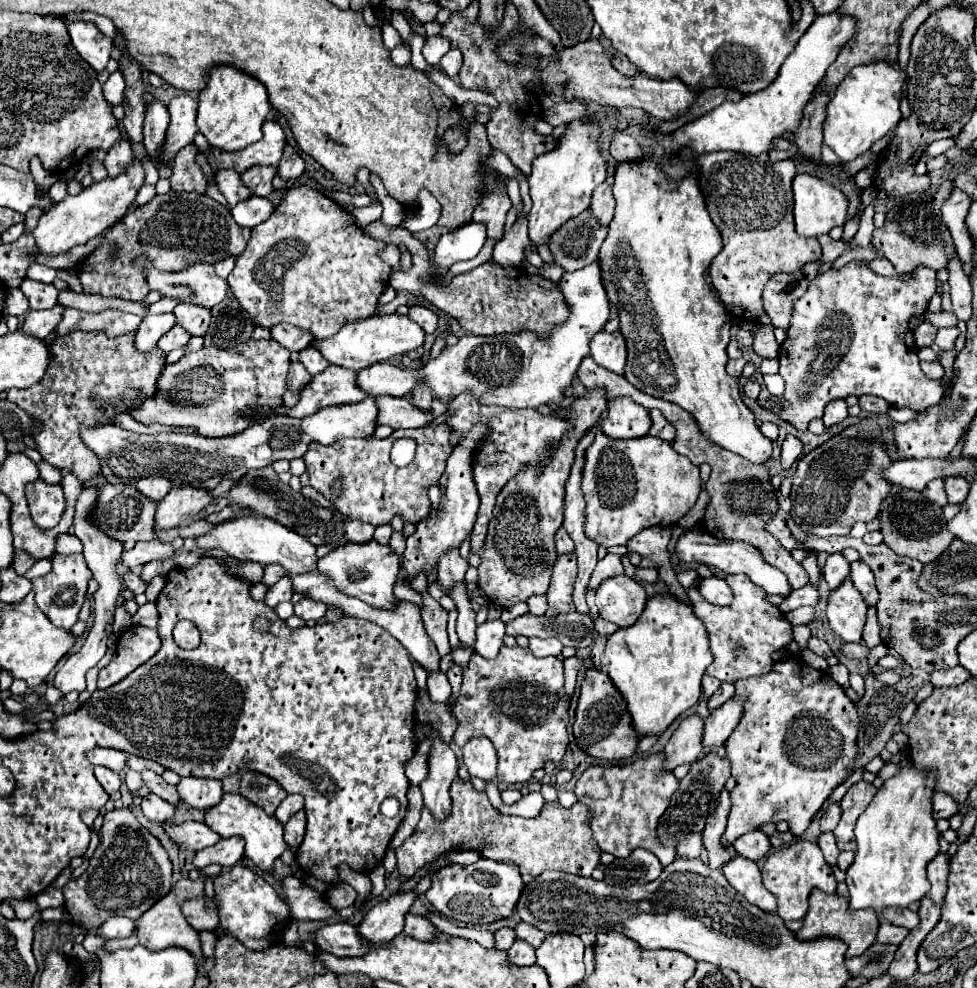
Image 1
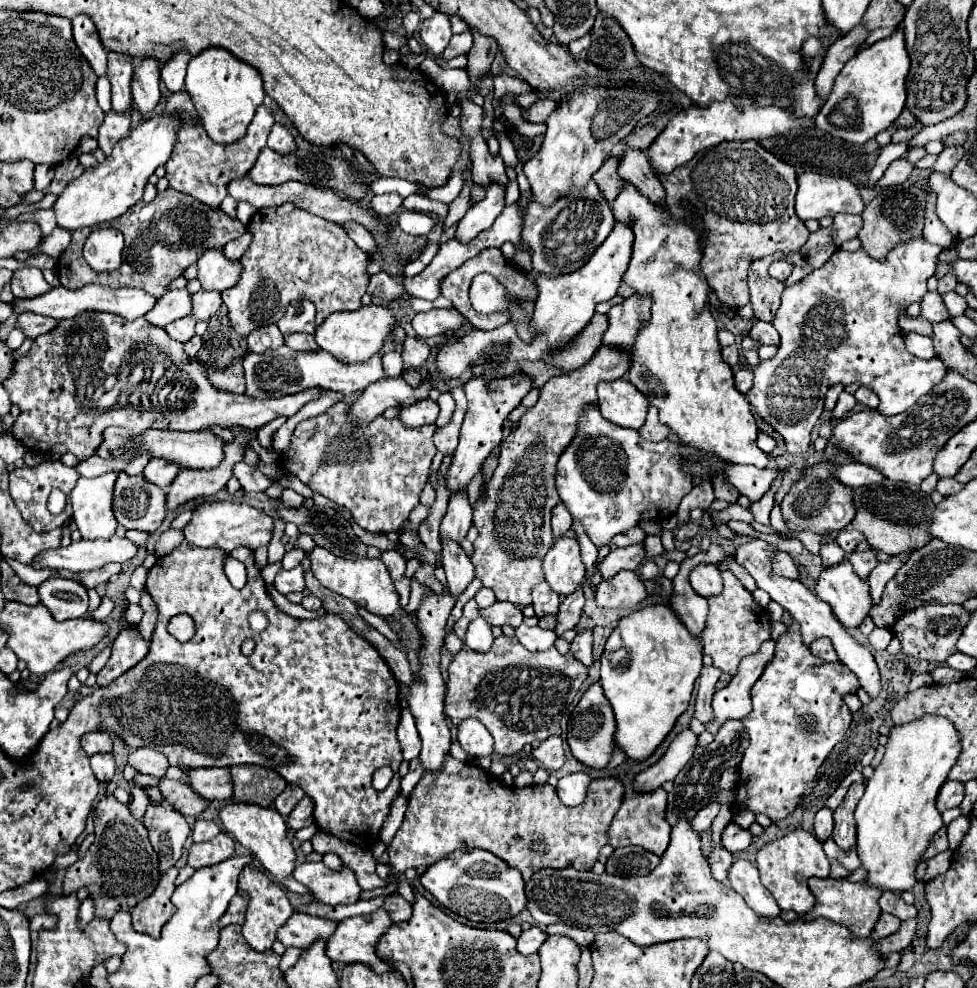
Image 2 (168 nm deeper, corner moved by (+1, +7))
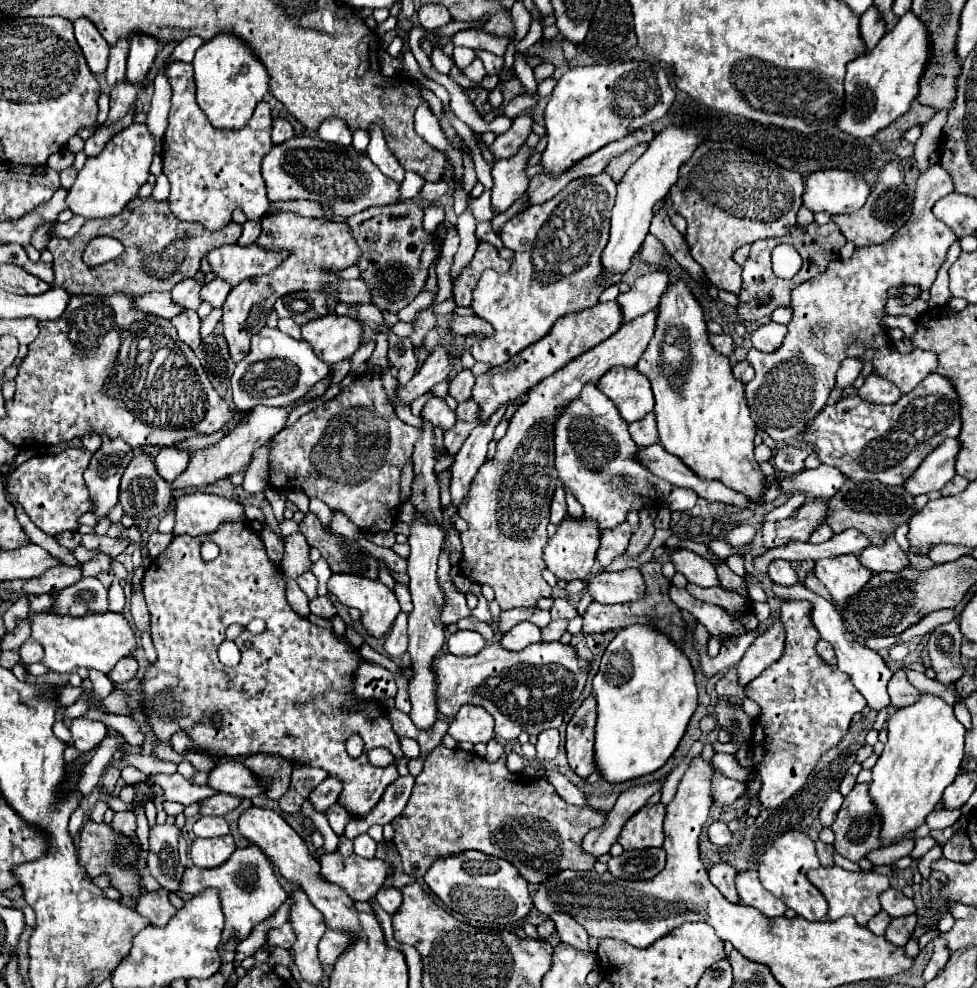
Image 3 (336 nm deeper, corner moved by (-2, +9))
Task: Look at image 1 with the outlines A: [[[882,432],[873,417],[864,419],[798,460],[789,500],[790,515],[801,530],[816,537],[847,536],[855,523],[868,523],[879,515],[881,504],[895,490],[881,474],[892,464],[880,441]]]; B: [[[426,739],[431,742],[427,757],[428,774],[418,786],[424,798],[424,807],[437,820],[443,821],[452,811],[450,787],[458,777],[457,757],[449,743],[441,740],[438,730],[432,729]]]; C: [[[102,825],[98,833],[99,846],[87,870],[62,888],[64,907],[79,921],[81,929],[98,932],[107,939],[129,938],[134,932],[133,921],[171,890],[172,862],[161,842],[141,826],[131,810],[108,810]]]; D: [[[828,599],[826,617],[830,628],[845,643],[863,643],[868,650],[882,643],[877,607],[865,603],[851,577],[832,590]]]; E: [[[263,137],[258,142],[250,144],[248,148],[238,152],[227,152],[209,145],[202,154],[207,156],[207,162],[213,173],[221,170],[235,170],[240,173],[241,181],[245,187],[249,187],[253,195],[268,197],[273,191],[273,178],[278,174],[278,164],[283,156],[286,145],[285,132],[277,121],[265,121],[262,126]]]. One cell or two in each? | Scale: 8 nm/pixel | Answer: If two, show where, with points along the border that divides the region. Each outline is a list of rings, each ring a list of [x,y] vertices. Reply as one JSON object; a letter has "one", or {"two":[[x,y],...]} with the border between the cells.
{"A":"one","B":"one","C":{"two":[[133,920],[129,917],[115,915],[109,917],[96,931]]},"D":{"two":[[868,606],[862,627],[862,642]]},"E":{"two":[[277,167],[275,165],[252,165],[240,173]]}}

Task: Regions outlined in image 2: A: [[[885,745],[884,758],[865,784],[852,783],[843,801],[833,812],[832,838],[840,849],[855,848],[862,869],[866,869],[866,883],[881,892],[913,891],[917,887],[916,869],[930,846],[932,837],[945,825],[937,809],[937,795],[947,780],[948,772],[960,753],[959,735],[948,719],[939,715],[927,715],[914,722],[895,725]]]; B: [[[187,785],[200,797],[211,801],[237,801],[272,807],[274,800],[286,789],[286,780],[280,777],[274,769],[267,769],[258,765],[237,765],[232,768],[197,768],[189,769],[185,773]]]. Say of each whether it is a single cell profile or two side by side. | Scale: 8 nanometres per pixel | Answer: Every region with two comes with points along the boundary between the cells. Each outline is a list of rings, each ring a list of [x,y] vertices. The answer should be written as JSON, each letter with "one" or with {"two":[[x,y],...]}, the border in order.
{"A":{"two":[[865,784],[863,795],[857,802],[853,812],[856,828],[854,846]]},"B":{"two":[[230,768],[232,782],[231,800]]}}

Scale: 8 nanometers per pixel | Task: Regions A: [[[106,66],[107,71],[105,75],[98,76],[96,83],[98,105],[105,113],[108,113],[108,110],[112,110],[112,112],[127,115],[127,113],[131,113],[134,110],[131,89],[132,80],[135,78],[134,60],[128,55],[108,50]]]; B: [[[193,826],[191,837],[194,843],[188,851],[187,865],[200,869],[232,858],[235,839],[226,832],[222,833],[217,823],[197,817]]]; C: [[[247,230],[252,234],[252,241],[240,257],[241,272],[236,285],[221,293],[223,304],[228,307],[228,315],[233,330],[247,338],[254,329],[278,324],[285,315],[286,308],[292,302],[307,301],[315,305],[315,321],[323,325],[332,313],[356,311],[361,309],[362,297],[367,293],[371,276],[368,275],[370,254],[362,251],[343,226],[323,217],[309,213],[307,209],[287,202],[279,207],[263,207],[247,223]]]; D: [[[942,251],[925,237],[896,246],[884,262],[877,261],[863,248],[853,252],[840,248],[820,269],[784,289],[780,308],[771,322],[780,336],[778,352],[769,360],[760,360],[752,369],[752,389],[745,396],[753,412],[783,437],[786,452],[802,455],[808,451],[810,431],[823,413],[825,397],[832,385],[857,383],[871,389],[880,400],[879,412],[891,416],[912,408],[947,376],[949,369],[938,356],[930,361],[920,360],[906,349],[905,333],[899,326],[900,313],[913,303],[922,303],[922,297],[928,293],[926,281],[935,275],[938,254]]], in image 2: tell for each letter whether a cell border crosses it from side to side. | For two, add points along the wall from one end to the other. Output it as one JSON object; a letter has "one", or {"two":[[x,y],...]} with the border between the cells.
{"A":{"two":[[105,73],[111,84],[111,109]]},"B":{"two":[[221,832],[205,841],[194,842]]},"C":"one","D":"one"}

